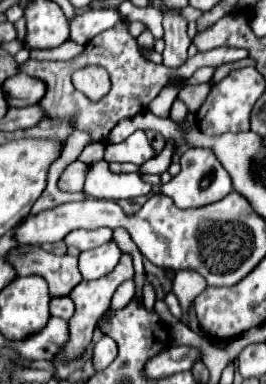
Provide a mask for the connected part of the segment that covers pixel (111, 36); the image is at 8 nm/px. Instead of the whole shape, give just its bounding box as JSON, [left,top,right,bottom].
[21,20,248,140]

